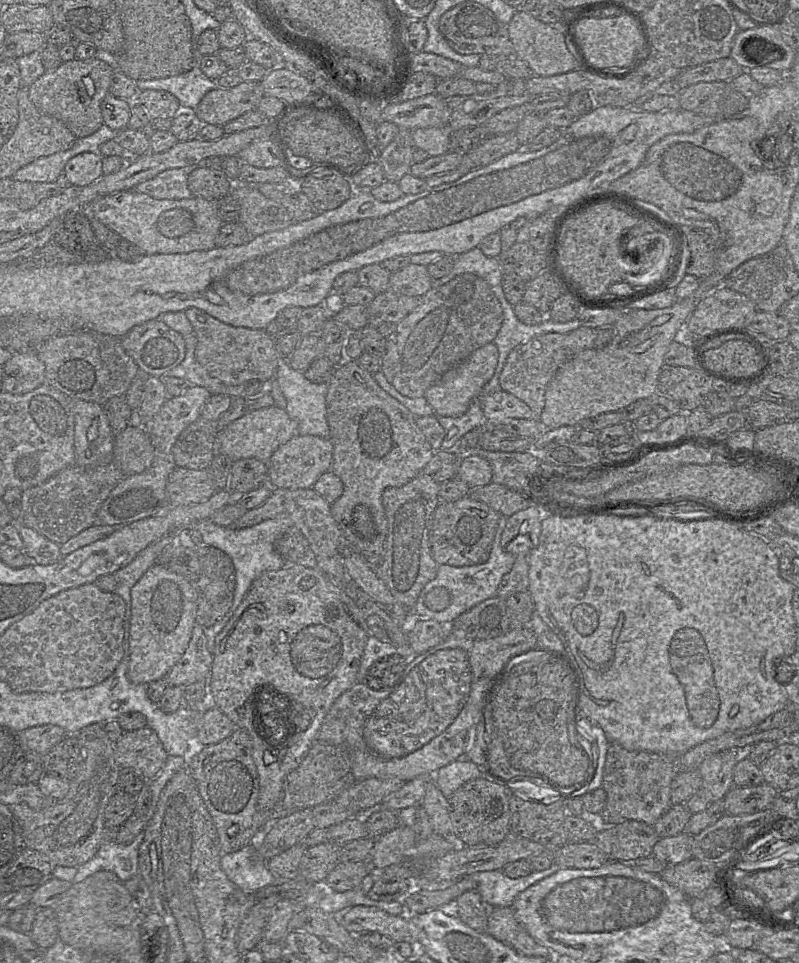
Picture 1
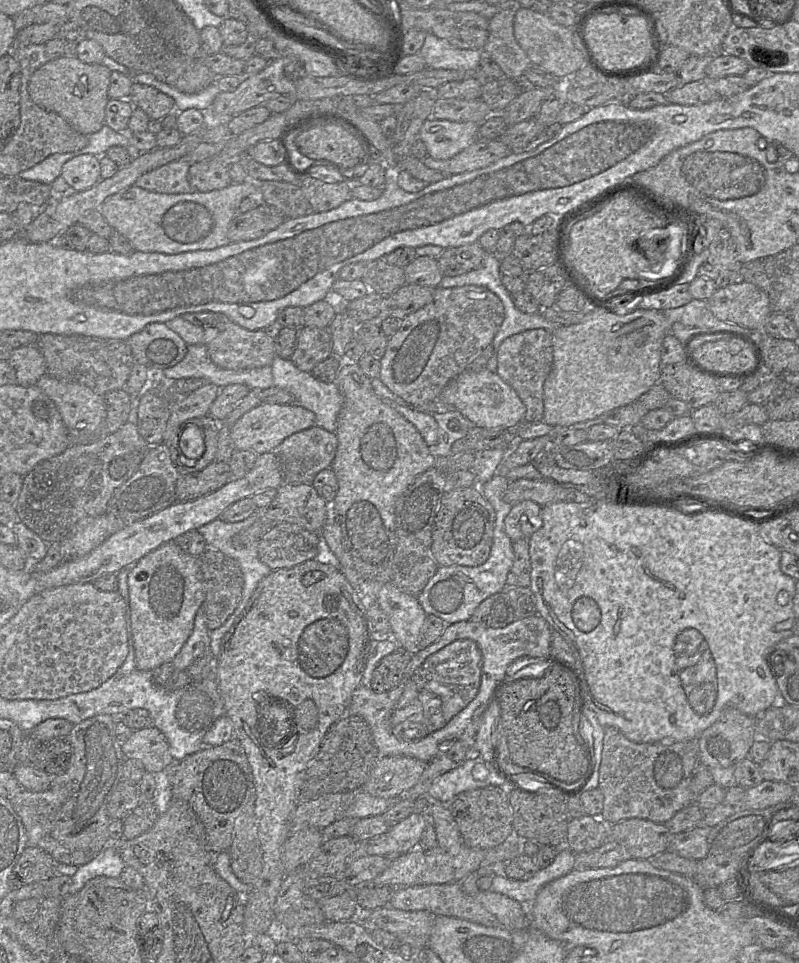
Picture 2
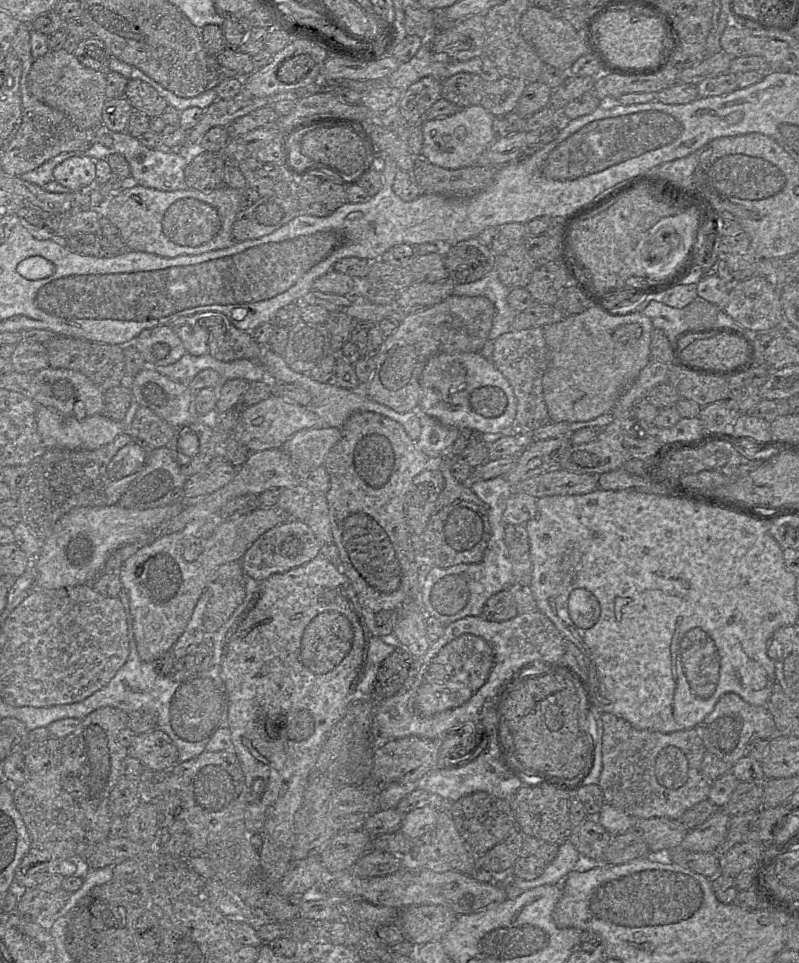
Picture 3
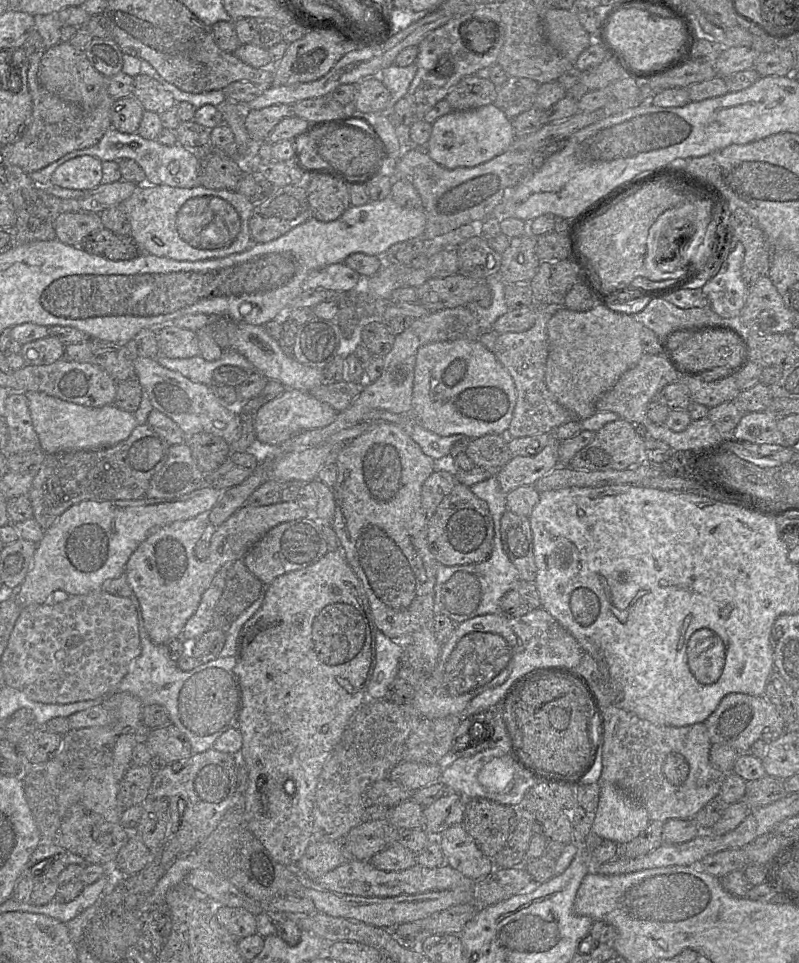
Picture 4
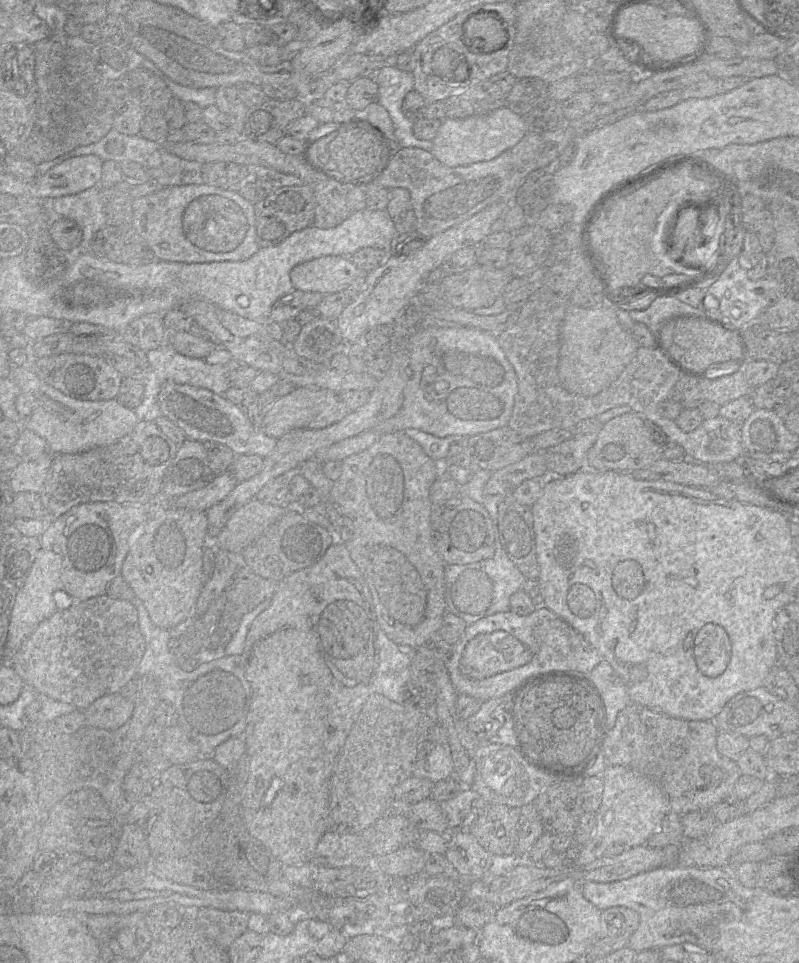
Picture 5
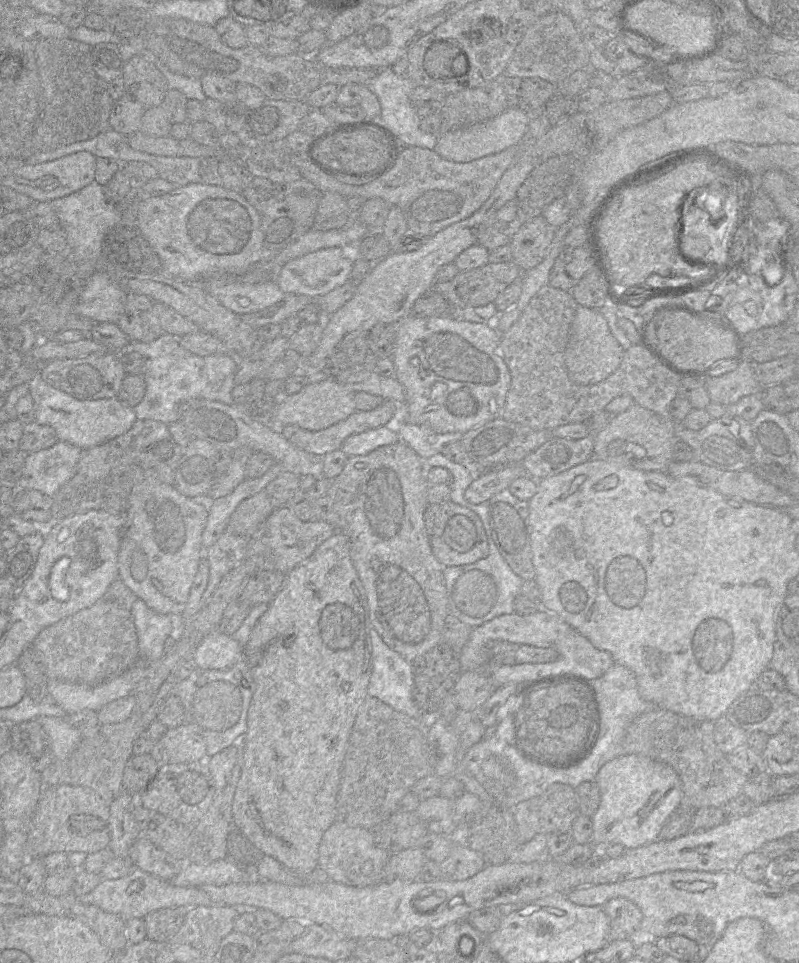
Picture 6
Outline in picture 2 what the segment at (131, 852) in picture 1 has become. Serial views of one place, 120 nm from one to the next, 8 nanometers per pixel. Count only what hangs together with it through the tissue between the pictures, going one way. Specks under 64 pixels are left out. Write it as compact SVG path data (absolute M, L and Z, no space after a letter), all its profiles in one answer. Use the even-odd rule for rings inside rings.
M109 844L91 861L78 866L76 873L71 877L69 894L78 892L88 881L98 876L119 878L125 866L117 845Z

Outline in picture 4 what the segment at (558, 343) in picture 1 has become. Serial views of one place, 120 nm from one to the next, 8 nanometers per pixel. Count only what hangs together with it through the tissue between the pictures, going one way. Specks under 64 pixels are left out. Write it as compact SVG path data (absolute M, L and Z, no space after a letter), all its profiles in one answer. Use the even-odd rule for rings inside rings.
M537 303L535 324L523 332L507 332L497 336L494 354L513 378L517 401L507 436L521 438L550 433L560 425L575 419L574 415L561 406L549 392L545 383L545 368L548 358L547 324L555 313L557 305Z

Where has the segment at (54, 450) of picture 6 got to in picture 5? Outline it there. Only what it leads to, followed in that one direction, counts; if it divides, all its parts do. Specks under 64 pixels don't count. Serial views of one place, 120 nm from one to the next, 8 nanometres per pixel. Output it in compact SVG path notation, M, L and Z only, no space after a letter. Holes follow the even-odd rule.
M50 452L50 454L40 456L35 460L20 462L8 482L8 486L13 494L20 492L40 494L53 457L54 454Z

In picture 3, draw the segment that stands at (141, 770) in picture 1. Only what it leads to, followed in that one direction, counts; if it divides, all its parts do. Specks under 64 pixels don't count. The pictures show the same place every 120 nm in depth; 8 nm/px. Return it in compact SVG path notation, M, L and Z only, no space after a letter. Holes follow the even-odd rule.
M159 728L136 735L127 749L128 755L140 760L146 769L153 771L164 770L179 762L176 745Z

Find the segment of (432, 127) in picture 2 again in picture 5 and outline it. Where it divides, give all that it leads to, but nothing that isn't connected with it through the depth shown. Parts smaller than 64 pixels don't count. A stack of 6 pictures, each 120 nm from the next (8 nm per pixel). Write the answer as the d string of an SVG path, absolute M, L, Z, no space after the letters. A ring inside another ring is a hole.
M504 106L484 115L442 120L432 140L432 155L443 165L457 167L489 161L515 146L529 133L524 117Z

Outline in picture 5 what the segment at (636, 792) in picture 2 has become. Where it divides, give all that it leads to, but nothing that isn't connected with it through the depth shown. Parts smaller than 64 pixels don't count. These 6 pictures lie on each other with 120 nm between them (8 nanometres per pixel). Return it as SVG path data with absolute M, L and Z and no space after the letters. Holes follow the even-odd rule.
M629 704L619 712L614 727L609 731L606 728L601 753L606 767L623 766L656 782L669 801L670 811L683 815L691 811L709 810L732 795L733 786L742 775L736 761L718 752L718 732L714 721L684 720L645 706Z

